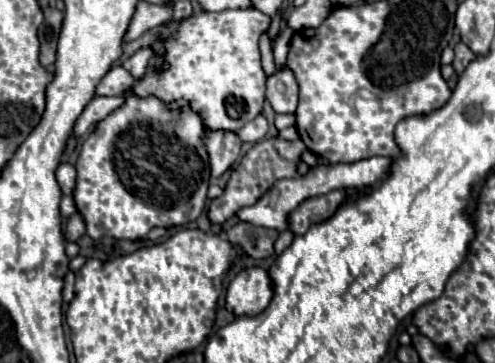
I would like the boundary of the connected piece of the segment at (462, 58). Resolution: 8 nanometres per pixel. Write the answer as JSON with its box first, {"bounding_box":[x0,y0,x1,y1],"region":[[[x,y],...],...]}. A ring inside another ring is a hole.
{"bounding_box":[452,43,476,75],"region":[[[456,43],[456,47],[454,47],[454,63],[452,63],[452,67],[454,67],[454,71],[460,75],[472,61],[476,59],[476,55],[464,45],[464,43]]]}

